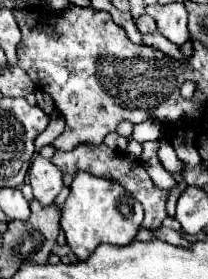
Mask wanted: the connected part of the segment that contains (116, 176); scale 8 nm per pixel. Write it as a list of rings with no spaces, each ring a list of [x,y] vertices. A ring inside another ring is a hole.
[[[84,144],[84,146],[76,146],[74,150],[58,150],[52,160],[56,162],[56,166],[60,166],[62,174],[64,174],[64,182],[66,186],[72,184],[76,172],[84,170],[84,172],[92,172],[94,176],[100,176],[100,178],[106,178],[110,182],[116,182],[120,186],[124,186],[142,206],[144,206],[144,222],[142,222],[142,228],[148,228],[148,230],[158,230],[160,224],[162,224],[162,216],[164,216],[164,204],[168,200],[168,192],[166,190],[160,190],[152,178],[148,176],[146,168],[136,162],[136,160],[130,160],[122,154],[114,154],[114,150],[110,150],[106,144],[100,144],[100,146],[92,146],[92,144]]]

